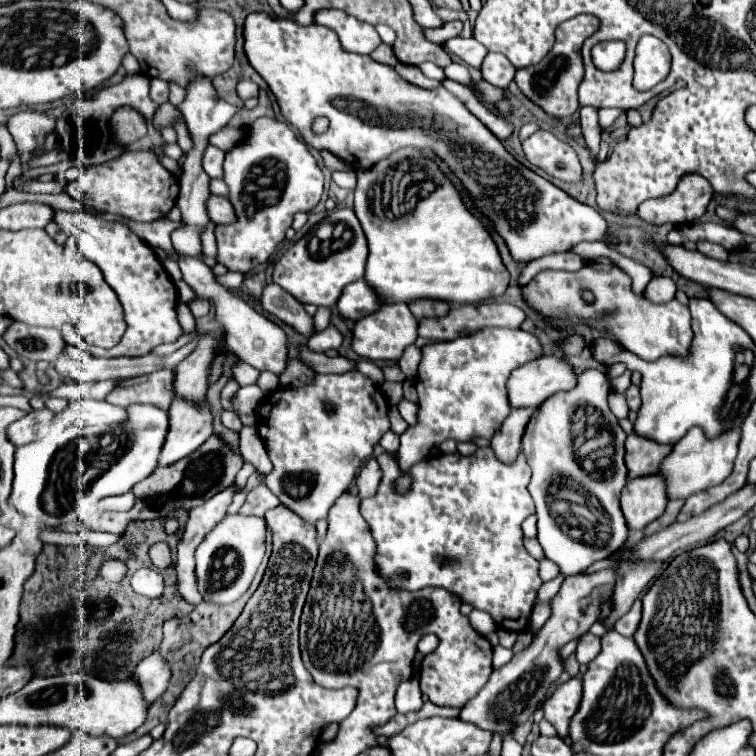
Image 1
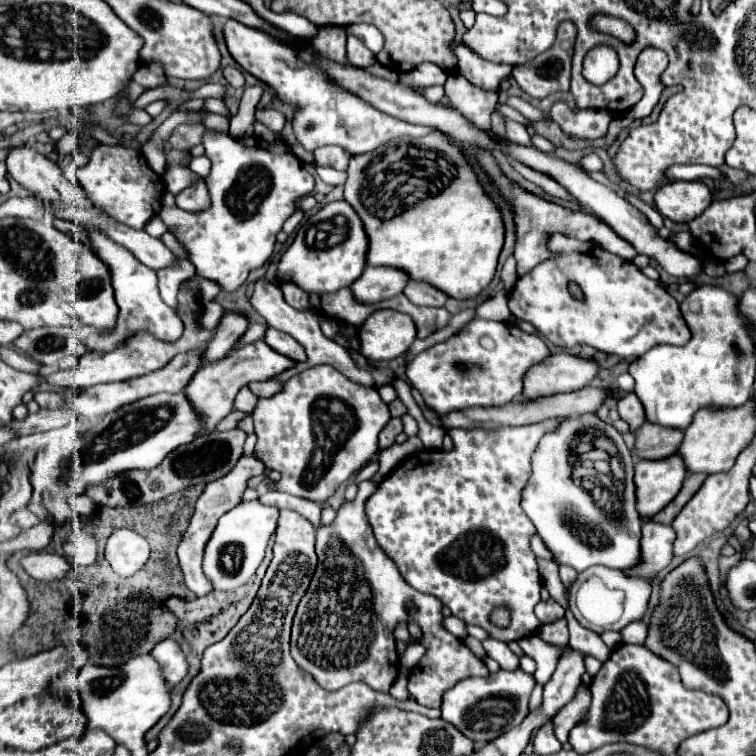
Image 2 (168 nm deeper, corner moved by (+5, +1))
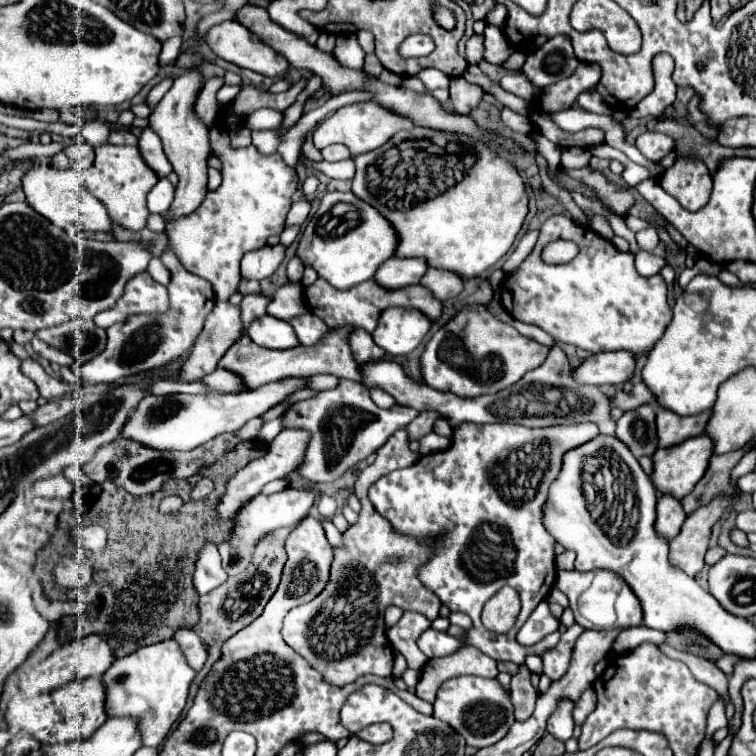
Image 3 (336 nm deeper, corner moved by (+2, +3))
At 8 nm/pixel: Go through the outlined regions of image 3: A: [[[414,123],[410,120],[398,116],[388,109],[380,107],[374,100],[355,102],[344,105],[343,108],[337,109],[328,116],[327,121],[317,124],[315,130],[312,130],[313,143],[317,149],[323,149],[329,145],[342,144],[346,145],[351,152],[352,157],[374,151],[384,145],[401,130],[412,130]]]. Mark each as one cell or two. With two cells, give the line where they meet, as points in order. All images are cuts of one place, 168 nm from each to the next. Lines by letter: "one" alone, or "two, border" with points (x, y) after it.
A: one

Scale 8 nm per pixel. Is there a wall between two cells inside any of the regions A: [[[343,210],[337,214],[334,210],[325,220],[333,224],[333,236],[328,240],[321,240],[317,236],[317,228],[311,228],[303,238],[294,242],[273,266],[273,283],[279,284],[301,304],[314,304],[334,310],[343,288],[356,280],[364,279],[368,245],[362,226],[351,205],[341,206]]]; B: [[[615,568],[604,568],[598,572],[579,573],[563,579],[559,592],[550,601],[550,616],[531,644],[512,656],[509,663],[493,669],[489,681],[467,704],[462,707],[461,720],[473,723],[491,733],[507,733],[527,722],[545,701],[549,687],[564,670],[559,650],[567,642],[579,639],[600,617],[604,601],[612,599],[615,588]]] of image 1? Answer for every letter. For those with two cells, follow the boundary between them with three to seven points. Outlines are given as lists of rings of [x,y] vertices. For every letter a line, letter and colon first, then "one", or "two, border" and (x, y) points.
A: one
B: one

